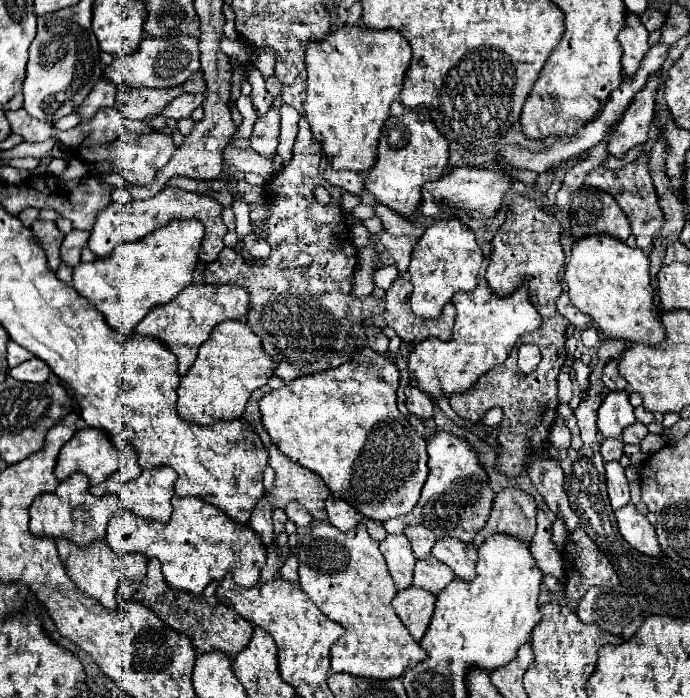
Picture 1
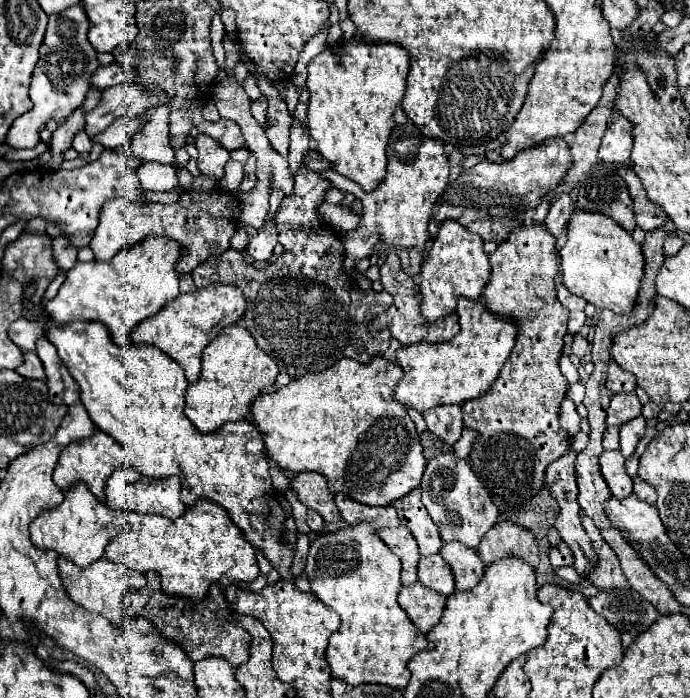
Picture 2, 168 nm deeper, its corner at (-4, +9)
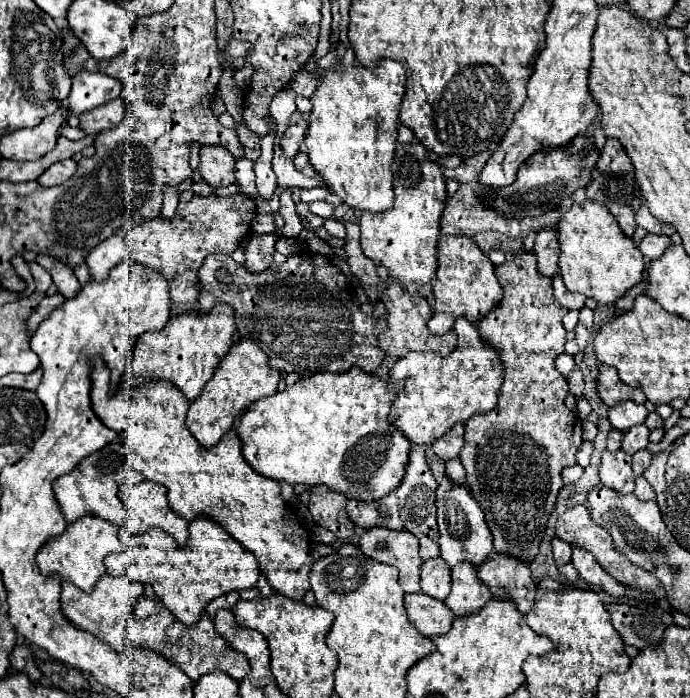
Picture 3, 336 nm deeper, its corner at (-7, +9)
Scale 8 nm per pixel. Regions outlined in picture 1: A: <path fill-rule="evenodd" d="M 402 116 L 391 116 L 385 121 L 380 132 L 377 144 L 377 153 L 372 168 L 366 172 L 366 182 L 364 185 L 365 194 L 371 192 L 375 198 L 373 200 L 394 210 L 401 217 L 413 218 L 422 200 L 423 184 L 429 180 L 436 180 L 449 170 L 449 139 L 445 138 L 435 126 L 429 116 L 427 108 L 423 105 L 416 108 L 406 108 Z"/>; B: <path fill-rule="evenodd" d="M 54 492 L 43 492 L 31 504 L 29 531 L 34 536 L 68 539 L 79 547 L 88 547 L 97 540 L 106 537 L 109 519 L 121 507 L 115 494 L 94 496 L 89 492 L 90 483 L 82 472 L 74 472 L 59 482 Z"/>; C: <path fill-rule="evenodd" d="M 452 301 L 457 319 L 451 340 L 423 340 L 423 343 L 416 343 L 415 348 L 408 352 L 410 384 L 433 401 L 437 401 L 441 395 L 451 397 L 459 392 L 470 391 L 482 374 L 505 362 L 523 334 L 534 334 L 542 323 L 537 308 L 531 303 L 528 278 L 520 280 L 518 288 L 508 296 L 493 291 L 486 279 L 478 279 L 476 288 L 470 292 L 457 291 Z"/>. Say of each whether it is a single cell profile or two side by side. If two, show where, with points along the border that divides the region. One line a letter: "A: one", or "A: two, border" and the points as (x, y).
A: one
B: one
C: one

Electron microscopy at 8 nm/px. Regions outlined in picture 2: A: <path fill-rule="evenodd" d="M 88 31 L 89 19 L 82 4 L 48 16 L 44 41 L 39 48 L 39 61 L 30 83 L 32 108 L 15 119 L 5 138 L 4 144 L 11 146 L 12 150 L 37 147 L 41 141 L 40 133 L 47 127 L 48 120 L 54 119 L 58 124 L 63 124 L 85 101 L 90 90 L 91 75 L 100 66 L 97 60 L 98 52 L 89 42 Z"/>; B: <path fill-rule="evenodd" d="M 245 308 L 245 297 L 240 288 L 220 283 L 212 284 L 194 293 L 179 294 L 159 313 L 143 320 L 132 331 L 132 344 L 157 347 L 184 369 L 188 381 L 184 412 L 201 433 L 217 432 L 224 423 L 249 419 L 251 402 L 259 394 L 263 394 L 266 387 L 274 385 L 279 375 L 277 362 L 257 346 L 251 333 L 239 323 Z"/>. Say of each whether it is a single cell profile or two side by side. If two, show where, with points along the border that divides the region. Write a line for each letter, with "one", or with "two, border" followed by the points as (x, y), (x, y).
A: one
B: two, border (238, 323), (226, 326), (203, 349), (201, 353), (200, 375), (196, 381), (188, 384)

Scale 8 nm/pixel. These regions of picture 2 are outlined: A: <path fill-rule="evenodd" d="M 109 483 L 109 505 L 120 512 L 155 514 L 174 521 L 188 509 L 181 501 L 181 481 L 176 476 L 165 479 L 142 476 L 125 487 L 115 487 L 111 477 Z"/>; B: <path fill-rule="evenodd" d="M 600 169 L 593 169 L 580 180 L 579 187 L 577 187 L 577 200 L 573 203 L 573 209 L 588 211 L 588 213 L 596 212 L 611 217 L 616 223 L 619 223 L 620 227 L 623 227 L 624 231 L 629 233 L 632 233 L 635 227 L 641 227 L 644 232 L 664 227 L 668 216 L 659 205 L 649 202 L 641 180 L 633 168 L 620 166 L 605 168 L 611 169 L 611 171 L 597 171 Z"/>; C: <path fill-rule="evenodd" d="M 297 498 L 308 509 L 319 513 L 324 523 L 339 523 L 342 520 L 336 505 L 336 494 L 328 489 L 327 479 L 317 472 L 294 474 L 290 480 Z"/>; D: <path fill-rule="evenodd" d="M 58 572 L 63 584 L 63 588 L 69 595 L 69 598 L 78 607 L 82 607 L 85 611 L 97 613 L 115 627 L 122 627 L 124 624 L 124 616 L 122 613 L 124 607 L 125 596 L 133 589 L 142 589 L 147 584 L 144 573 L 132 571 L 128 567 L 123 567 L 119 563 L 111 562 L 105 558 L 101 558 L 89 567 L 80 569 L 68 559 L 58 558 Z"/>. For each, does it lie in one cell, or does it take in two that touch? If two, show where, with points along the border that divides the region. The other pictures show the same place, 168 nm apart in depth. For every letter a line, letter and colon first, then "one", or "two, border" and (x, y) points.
A: one
B: two, border (615, 168), (615, 171), (627, 186), (633, 204), (632, 210), (636, 226)
C: one
D: one

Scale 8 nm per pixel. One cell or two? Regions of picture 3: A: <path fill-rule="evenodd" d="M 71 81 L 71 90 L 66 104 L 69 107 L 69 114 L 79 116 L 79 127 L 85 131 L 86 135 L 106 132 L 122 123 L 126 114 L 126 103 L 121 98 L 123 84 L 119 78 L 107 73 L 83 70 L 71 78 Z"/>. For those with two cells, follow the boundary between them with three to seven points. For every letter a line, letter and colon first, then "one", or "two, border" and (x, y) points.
A: two, border (120, 96), (84, 110), (79, 116)

